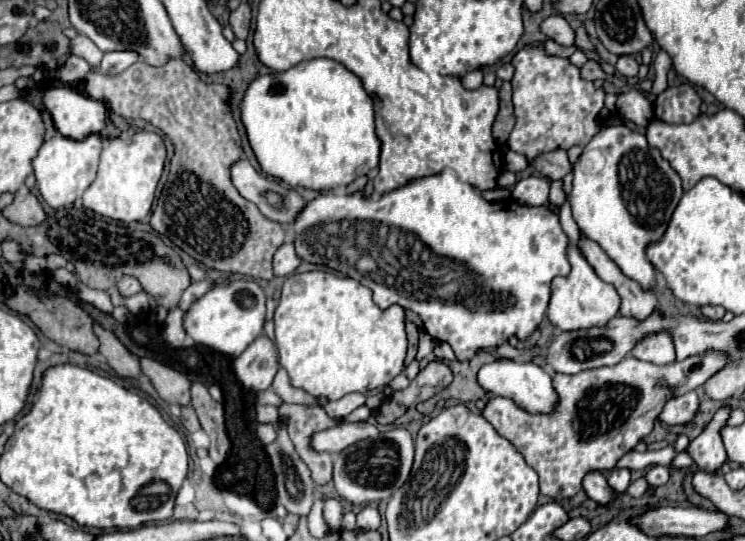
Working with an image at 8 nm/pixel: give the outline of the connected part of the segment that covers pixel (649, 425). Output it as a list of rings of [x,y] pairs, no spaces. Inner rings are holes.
[[[707,350],[705,354],[687,356],[687,360],[675,360],[667,366],[625,356],[615,366],[593,368],[571,376],[555,374],[553,384],[559,392],[559,408],[551,416],[523,412],[507,398],[491,398],[483,416],[539,474],[541,494],[563,500],[581,490],[583,472],[589,472],[591,468],[615,468],[617,460],[653,430],[659,408],[663,408],[663,396],[667,396],[663,384],[671,384],[675,392],[695,390],[727,362],[729,354],[723,350]],[[659,380],[663,380],[663,384],[659,384]]]

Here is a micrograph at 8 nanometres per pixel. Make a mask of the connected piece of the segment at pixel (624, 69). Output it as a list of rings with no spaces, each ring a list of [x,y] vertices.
[[[621,56],[615,68],[617,68],[617,72],[619,72],[623,78],[637,76],[637,72],[639,72],[639,64],[635,62],[635,58],[633,58],[633,56]]]

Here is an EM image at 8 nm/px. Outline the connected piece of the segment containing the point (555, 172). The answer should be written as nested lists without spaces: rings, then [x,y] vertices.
[[[557,148],[551,152],[537,154],[533,160],[533,168],[549,180],[561,180],[571,170],[571,162],[567,160],[567,152]]]

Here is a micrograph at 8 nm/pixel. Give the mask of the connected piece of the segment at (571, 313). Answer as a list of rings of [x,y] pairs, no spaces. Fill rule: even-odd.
[[[577,246],[567,248],[567,260],[571,262],[571,272],[567,276],[557,276],[551,282],[551,300],[547,308],[549,322],[561,330],[579,330],[607,324],[607,320],[611,320],[611,316],[619,312],[617,290],[595,274]]]

